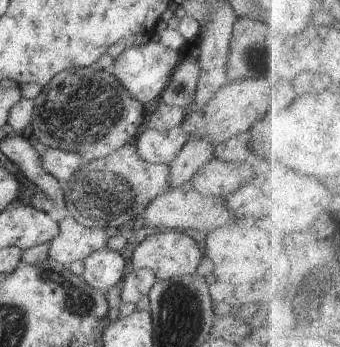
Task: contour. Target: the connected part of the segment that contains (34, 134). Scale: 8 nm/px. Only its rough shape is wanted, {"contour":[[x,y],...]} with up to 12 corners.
{"contour":[[106,69],[61,71],[27,129],[87,162],[144,128],[143,103]]}

